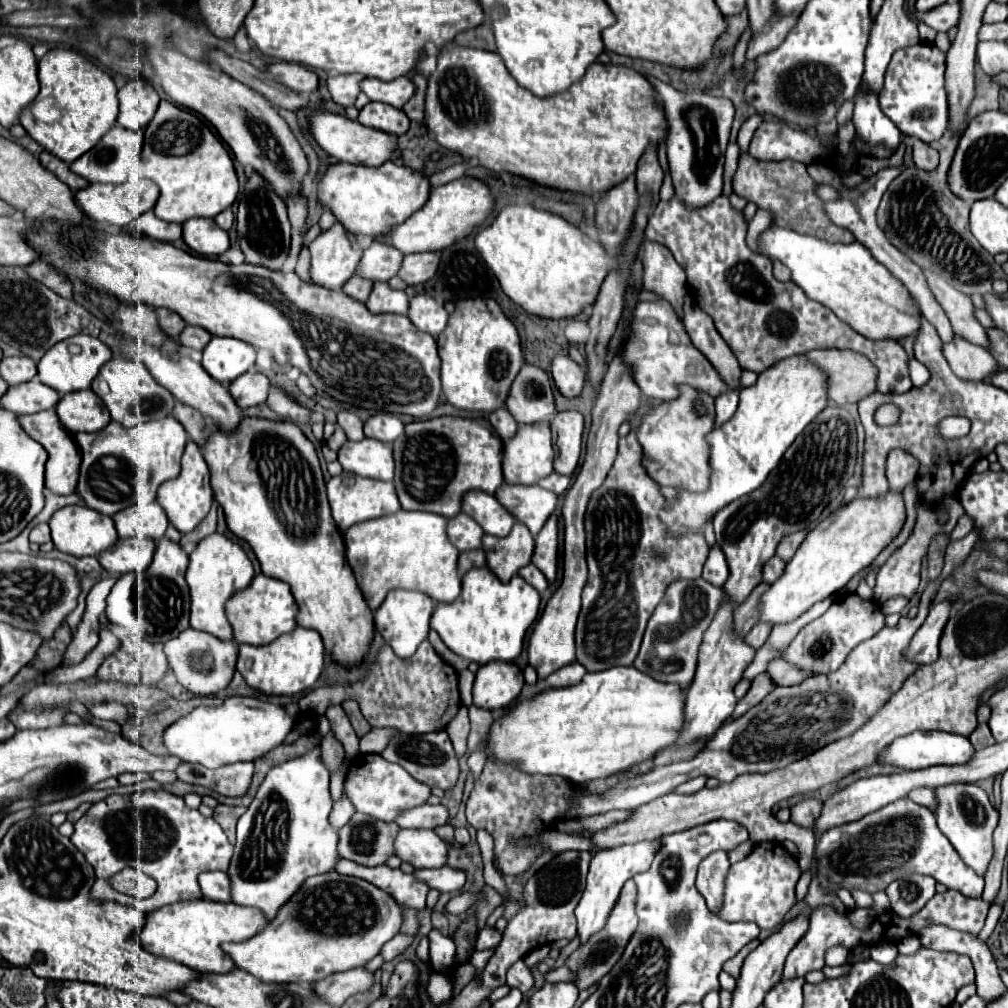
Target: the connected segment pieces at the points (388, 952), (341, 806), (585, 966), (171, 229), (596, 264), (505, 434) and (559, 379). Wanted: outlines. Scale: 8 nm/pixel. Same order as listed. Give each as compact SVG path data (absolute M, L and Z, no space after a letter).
M397 934L393 940L389 940L383 948L381 948L381 956L383 960L393 960L397 954L401 954L409 944L411 944L411 936L405 936L405 934Z
M341 796L341 800L335 802L335 806L333 806L333 810L331 810L329 824L333 824L333 828L341 830L341 828L351 820L353 814L355 814L355 810L351 808L351 802L349 802L345 796Z
M629 880L629 882L623 886L623 890L621 890L621 894L619 894L619 898L617 898L617 902L615 902L615 908L613 908L611 914L609 914L609 920L607 920L605 928L603 928L601 932L593 934L587 942L583 942L583 944L565 960L565 964L571 968L571 972L573 972L573 976L575 976L575 978L573 978L573 984L575 984L579 990L587 990L589 986L597 984L597 982L613 968L613 964L621 958L621 954L623 954L623 950L625 950L625 944L629 942L633 930L637 928L635 894L637 894L637 888L635 888L633 880Z
M153 210L141 214L135 221L136 230L144 236L161 240L161 242L173 242L181 238L181 224L171 224L165 220L159 220Z
M531 204L505 206L493 218L493 224L483 228L475 236L475 248L479 250L487 266L493 270L493 274L501 282L503 292L515 304L519 304L529 314L555 318L555 320L577 316L585 308L585 304L593 304L603 278L607 276L611 268L617 268L617 260L609 252L605 252L597 240L591 240L575 224L563 220L561 216L547 210L537 210Z
M503 408L503 410L497 410L489 416L489 422L493 424L495 432L501 436L501 440L509 440L515 436L519 424L513 420L513 416Z
M559 354L551 360L551 376L555 380L555 386L559 388L559 392L567 398L579 396L583 390L583 382L585 382L585 372L583 368L571 360L565 354Z

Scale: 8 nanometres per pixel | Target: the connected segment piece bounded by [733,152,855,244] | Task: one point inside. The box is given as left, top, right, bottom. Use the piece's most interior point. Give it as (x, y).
(778, 186)

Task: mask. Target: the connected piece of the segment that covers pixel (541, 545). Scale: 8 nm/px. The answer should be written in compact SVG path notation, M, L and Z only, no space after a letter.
M551 516L549 522L543 526L543 530L535 538L535 552L533 552L533 564L545 574L549 584L555 584L557 578L557 550L559 550L559 528L557 528L559 516Z

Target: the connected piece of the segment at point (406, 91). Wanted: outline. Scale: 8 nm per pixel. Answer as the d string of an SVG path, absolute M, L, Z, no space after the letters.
M365 78L361 82L361 92L369 96L369 100L385 102L395 108L403 108L403 104L413 96L415 86L409 78L395 78L391 82L383 82L377 78Z

